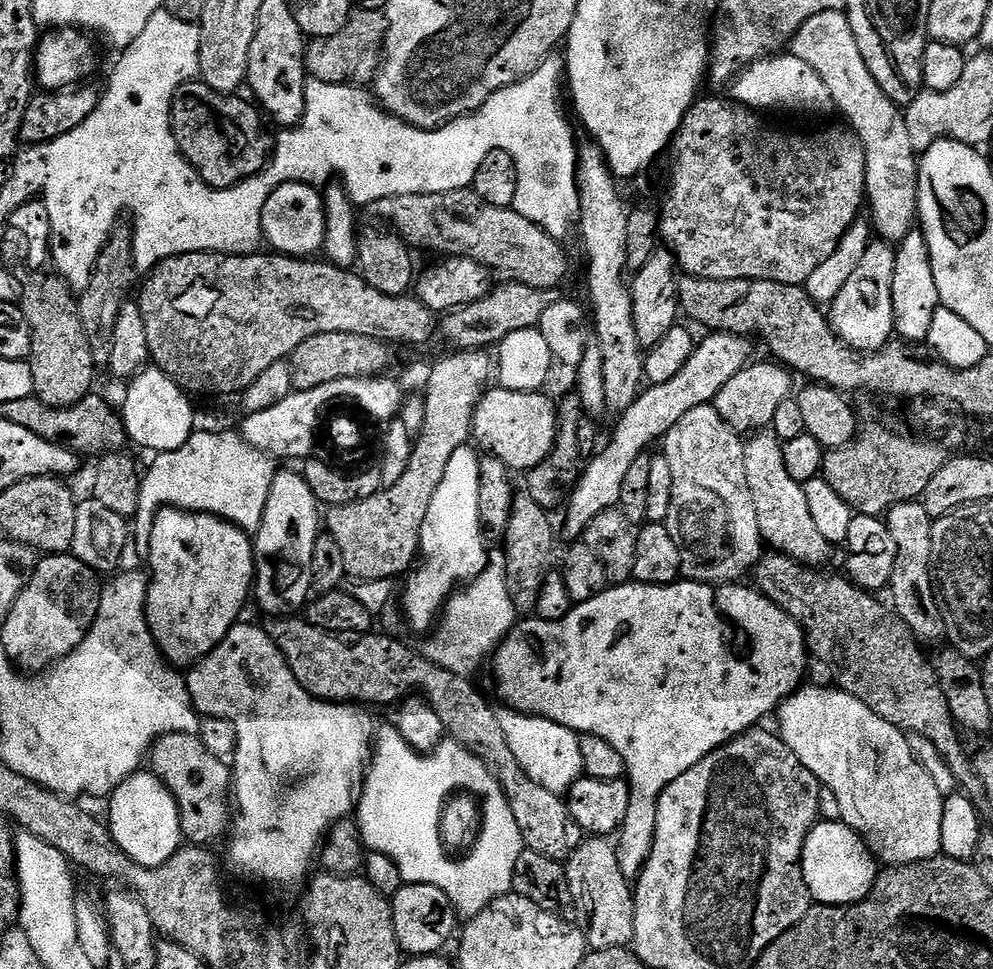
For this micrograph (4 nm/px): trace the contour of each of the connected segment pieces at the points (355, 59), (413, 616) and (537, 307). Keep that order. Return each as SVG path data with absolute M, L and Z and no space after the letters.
M353 11L350 22L334 38L312 40L306 48L306 71L314 80L349 86L368 86L375 81L380 71L384 51L384 30L386 21L383 11Z
M465 446L454 450L450 457L446 478L442 478L442 486L438 486L422 526L420 542L423 551L428 551L428 565L425 568L417 567L407 577L409 580L404 588L402 612L406 624L408 622L414 631L426 631L435 622L436 615L438 620L446 601L454 592L452 576L468 572L471 568L473 577L483 574L488 565L490 549L488 544L484 545L484 540L486 536L480 522L480 456L475 447Z
M501 283L493 287L483 299L474 302L466 308L458 308L447 313L439 321L438 332L451 347L456 350L488 350L499 346L510 334L518 330L530 330L539 325L546 310L554 303L551 291L543 292L525 284Z

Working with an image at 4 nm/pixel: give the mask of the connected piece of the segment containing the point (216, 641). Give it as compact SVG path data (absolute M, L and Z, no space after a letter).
M162 508L152 523L146 559L152 567L148 585L148 625L152 637L169 664L199 665L228 637L233 624L241 619L244 603L250 600L256 575L253 541L249 533L216 516L184 512L181 508Z

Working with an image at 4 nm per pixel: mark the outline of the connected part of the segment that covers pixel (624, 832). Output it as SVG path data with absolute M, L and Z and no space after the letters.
M681 579L674 584L654 586L653 584L637 584L625 582L605 588L602 594L590 598L586 602L576 604L570 614L561 620L541 620L528 618L508 633L508 637L494 653L496 660L496 692L505 700L509 709L523 712L527 716L537 716L548 719L558 726L568 727L569 730L585 736L602 738L624 759L626 779L632 789L630 810L626 812L626 822L620 828L618 839L620 844L615 845L618 854L618 866L622 866L622 874L632 882L640 875L650 858L650 850L654 846L654 830L658 822L656 801L686 770L698 766L711 752L718 750L723 744L728 744L736 736L743 735L761 723L763 716L777 711L780 705L805 683L804 671L810 661L810 649L806 643L804 632L794 622L794 618L787 616L774 602L770 602L755 587L743 588L740 582L731 584L700 584L697 580Z

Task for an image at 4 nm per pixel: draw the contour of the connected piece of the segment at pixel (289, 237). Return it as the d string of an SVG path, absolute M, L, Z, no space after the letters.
M290 182L278 186L266 198L266 206L262 210L262 230L264 240L271 251L285 256L312 258L324 247L324 197L311 184Z

